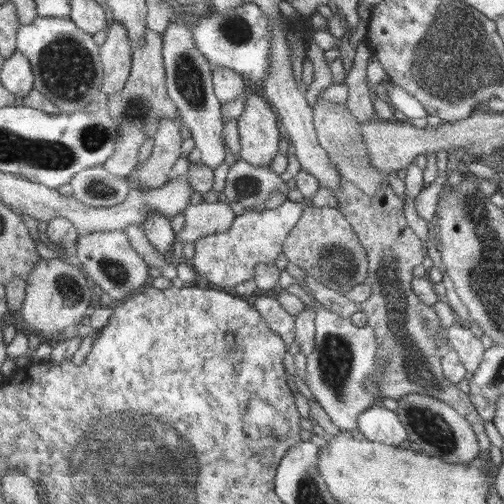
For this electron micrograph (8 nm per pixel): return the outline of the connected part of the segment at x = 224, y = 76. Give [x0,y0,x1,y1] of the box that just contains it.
[210,64,251,103]

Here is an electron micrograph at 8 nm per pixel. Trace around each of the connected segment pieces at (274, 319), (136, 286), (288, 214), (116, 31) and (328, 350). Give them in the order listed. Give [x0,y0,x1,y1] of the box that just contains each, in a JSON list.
[[254,296,295,344],[77,231,149,304],[190,200,306,288],[99,22,133,98],[305,300,379,431]]

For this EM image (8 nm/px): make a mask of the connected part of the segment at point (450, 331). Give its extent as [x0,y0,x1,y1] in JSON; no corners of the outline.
[446,318,485,372]

